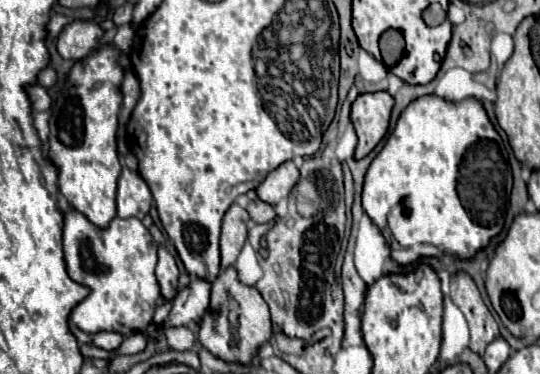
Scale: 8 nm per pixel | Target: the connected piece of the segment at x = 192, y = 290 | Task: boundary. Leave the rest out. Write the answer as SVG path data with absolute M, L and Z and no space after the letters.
M193 278L191 284L175 296L173 310L165 318L163 328L197 324L203 318L205 310L209 308L209 290L211 290L209 282Z

